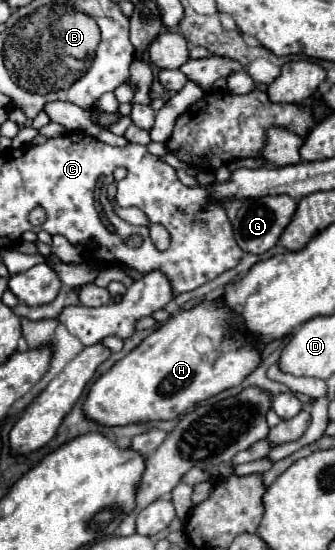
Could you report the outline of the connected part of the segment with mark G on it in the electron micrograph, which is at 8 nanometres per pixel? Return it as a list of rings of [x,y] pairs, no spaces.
[[[276,195],[276,197],[258,197],[258,199],[244,199],[242,201],[242,207],[238,209],[236,213],[236,219],[232,221],[234,225],[234,237],[236,237],[236,243],[248,251],[248,253],[254,253],[254,255],[262,255],[266,253],[268,249],[272,249],[282,231],[286,229],[286,225],[290,223],[294,211],[296,211],[296,201],[288,195]]]

